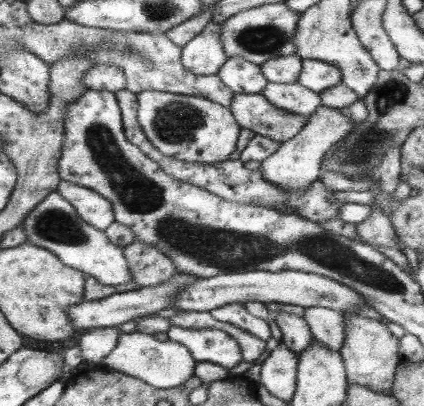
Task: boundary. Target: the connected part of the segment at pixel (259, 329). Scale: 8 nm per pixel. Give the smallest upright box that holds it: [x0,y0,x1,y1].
[210,303,272,343]

